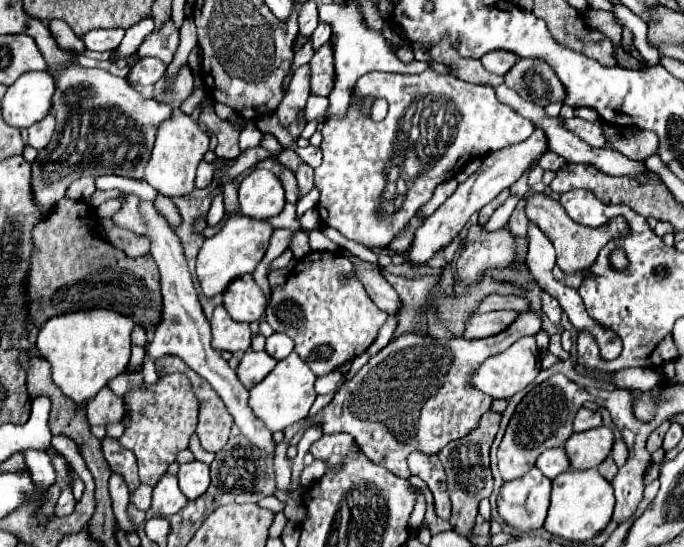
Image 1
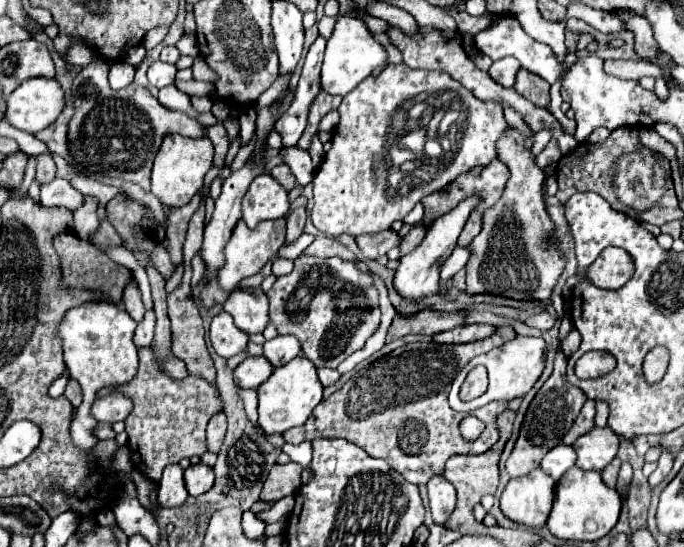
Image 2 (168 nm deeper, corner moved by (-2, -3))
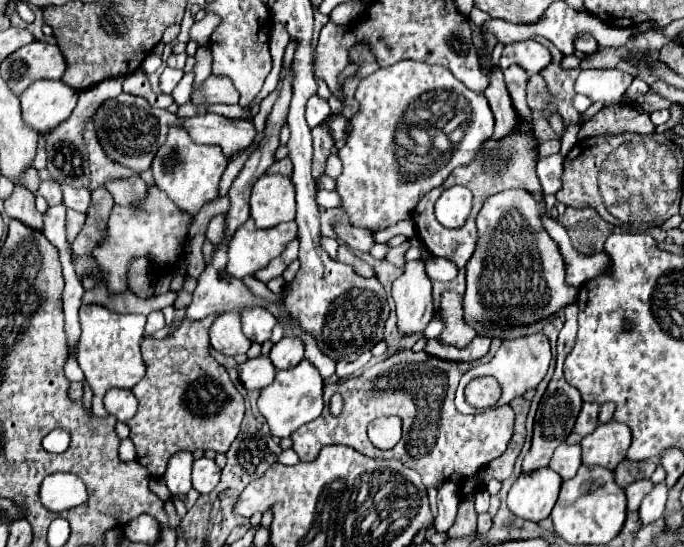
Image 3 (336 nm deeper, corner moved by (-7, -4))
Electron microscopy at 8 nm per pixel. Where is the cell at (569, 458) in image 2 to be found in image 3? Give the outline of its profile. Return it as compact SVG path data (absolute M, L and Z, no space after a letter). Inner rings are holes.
M561 444L549 464L563 480L569 480L577 474L579 466L581 466L581 446L569 446L569 444Z

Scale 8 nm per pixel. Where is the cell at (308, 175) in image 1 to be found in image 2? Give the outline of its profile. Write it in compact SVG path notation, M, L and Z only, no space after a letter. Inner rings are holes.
M296 207L288 215L288 231L286 231L286 241L294 241L300 237L302 229L306 223L306 207Z

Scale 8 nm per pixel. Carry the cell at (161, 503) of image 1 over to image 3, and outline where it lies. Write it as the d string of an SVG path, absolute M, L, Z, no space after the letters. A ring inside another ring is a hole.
M179 450L169 458L163 478L171 494L183 496L185 492L191 490L191 464L193 464L193 454L185 450Z

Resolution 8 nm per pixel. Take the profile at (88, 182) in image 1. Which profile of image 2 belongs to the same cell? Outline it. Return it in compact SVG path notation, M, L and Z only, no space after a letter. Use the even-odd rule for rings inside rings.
M54 179L40 189L40 203L46 207L66 207L70 211L76 211L84 205L84 195L76 191L68 181Z

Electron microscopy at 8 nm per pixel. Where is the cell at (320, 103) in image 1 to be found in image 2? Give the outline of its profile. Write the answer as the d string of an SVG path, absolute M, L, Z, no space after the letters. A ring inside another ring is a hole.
M332 110L325 115L319 124L321 131L333 131L339 122L340 115L337 110Z

